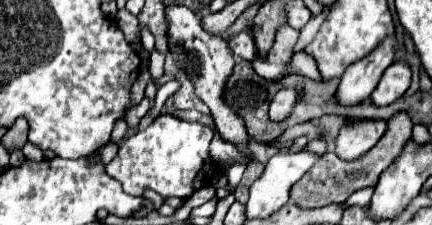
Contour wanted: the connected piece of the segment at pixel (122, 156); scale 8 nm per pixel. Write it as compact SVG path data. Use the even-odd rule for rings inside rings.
M165 114L153 120L143 132L137 132L121 142L117 156L105 166L105 172L119 180L123 192L131 196L143 196L143 192L155 190L163 200L189 198L203 186L209 186L217 172L225 172L223 164L215 164L209 144L215 136L215 128L201 122L181 120Z

